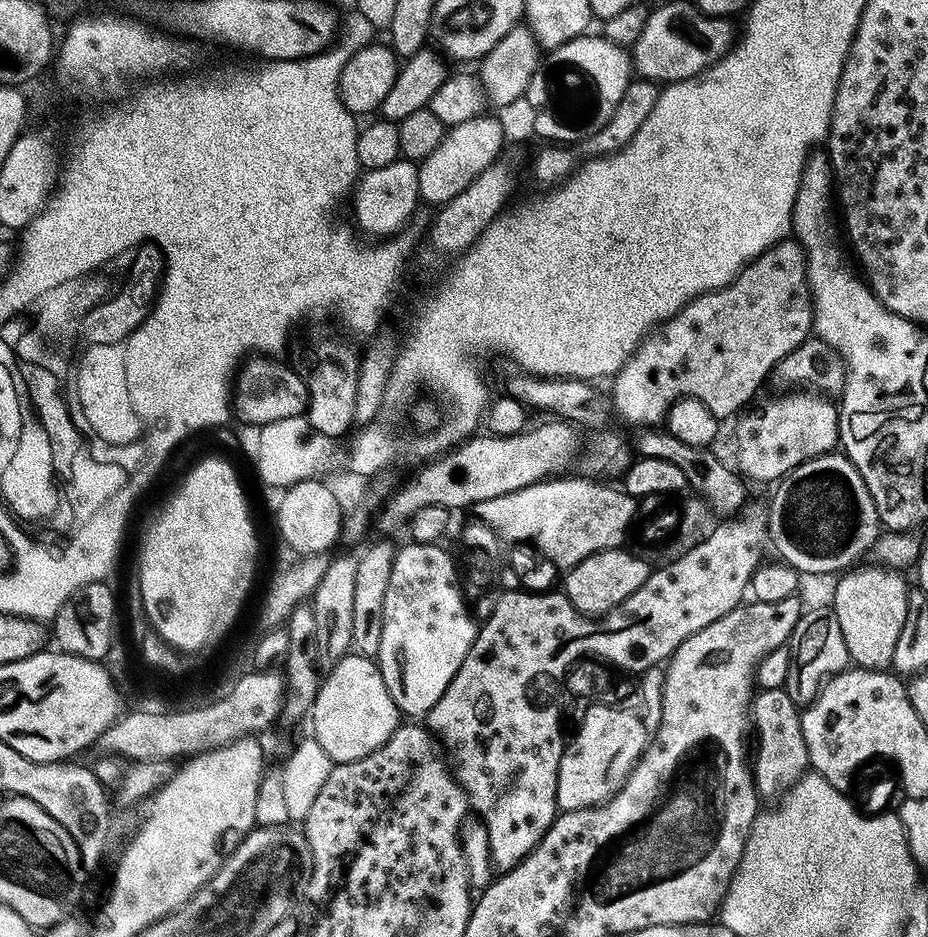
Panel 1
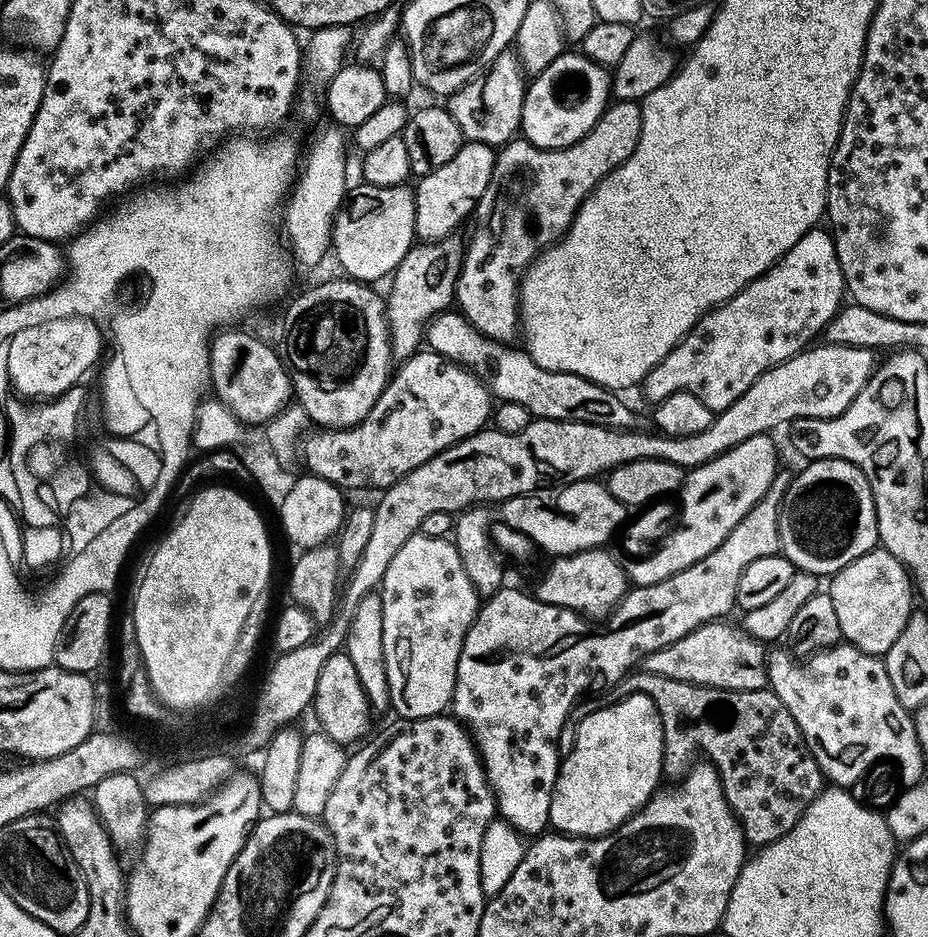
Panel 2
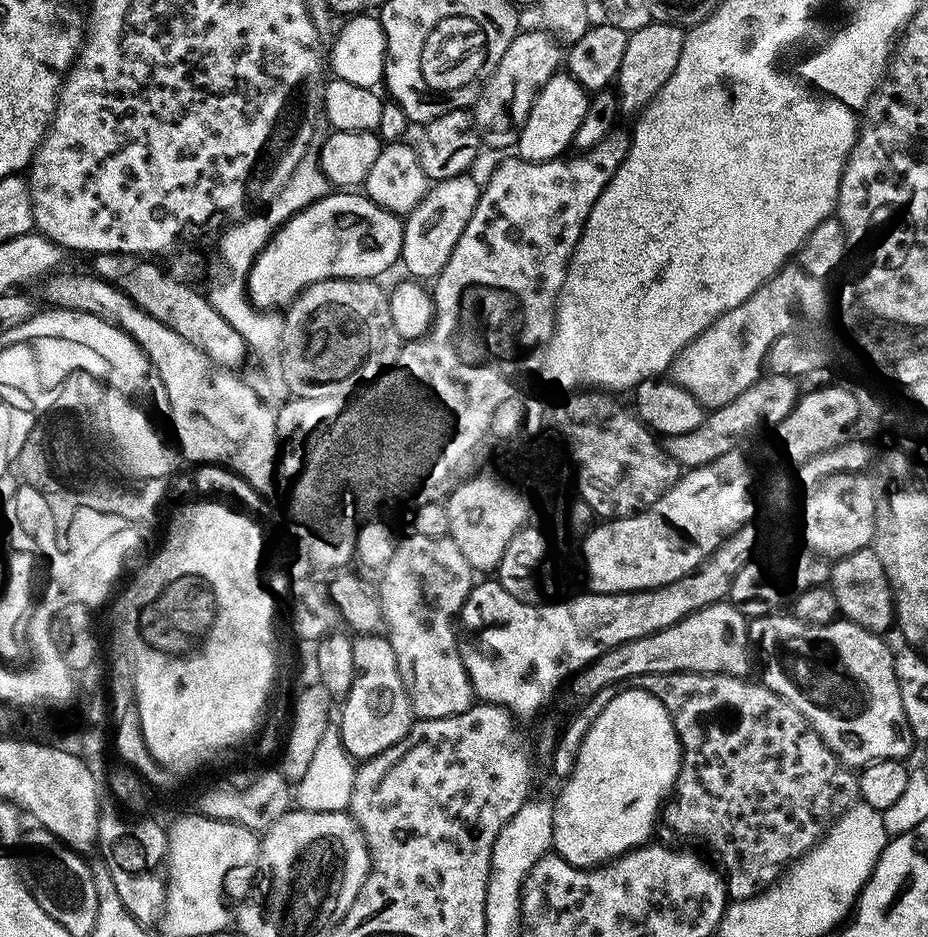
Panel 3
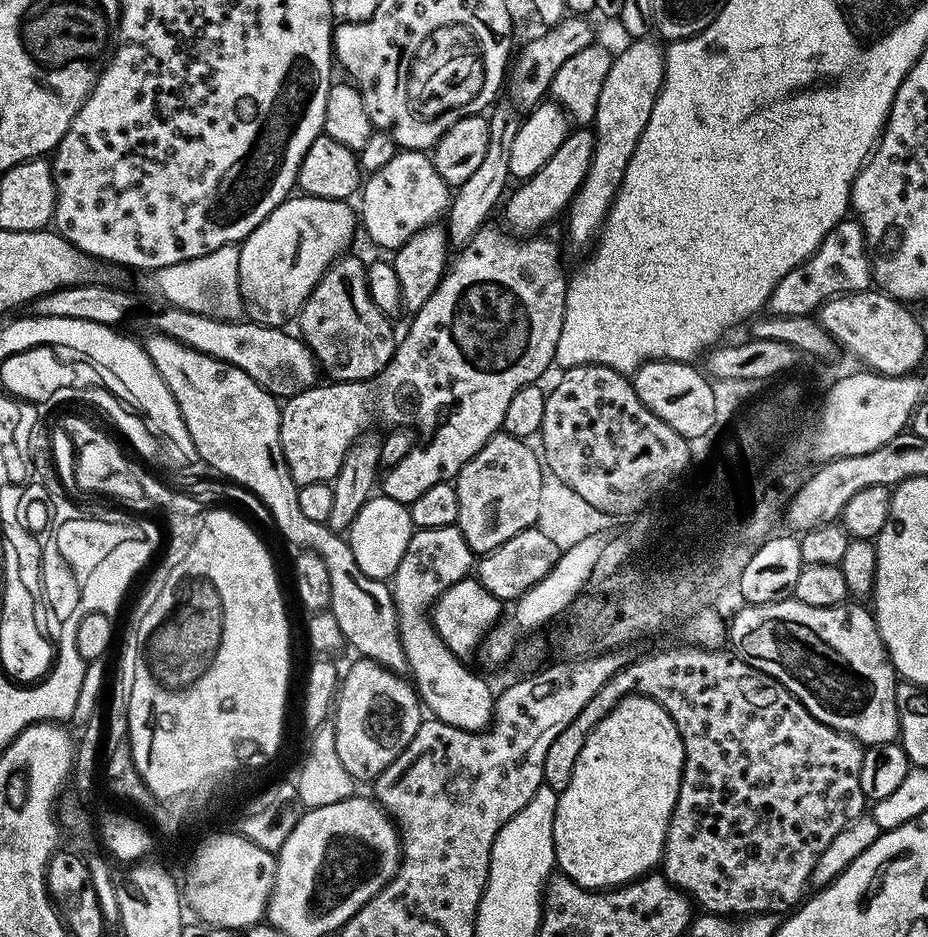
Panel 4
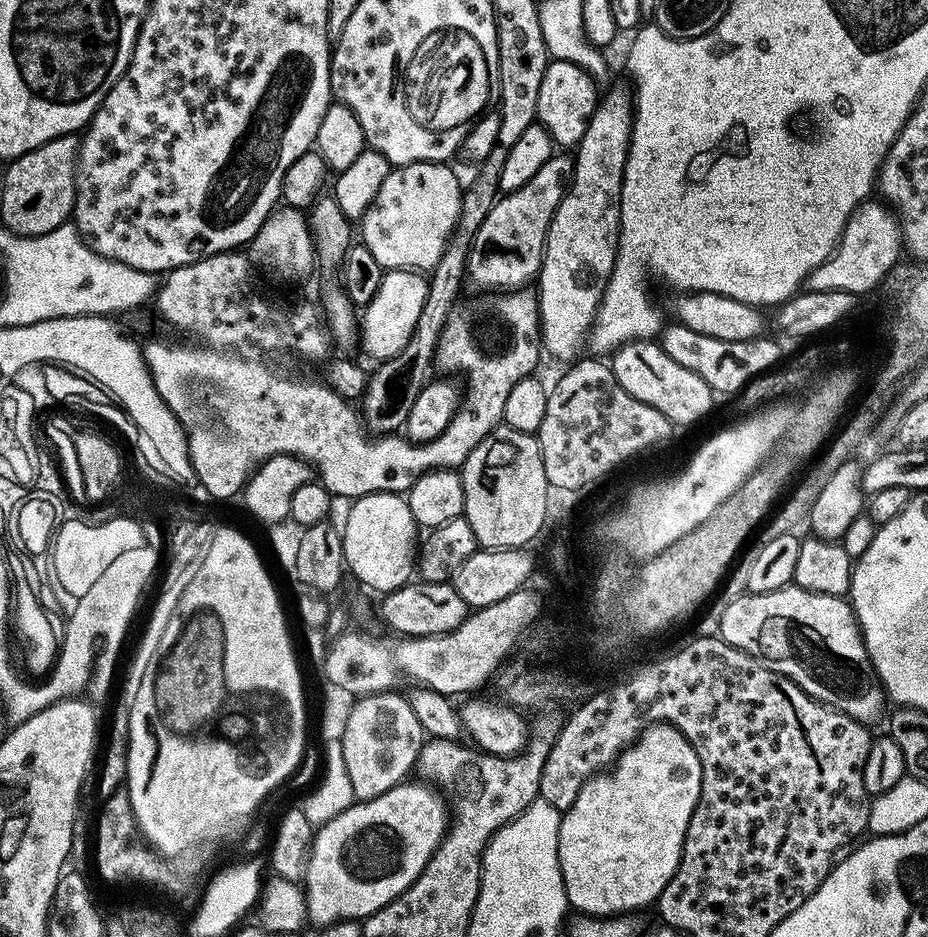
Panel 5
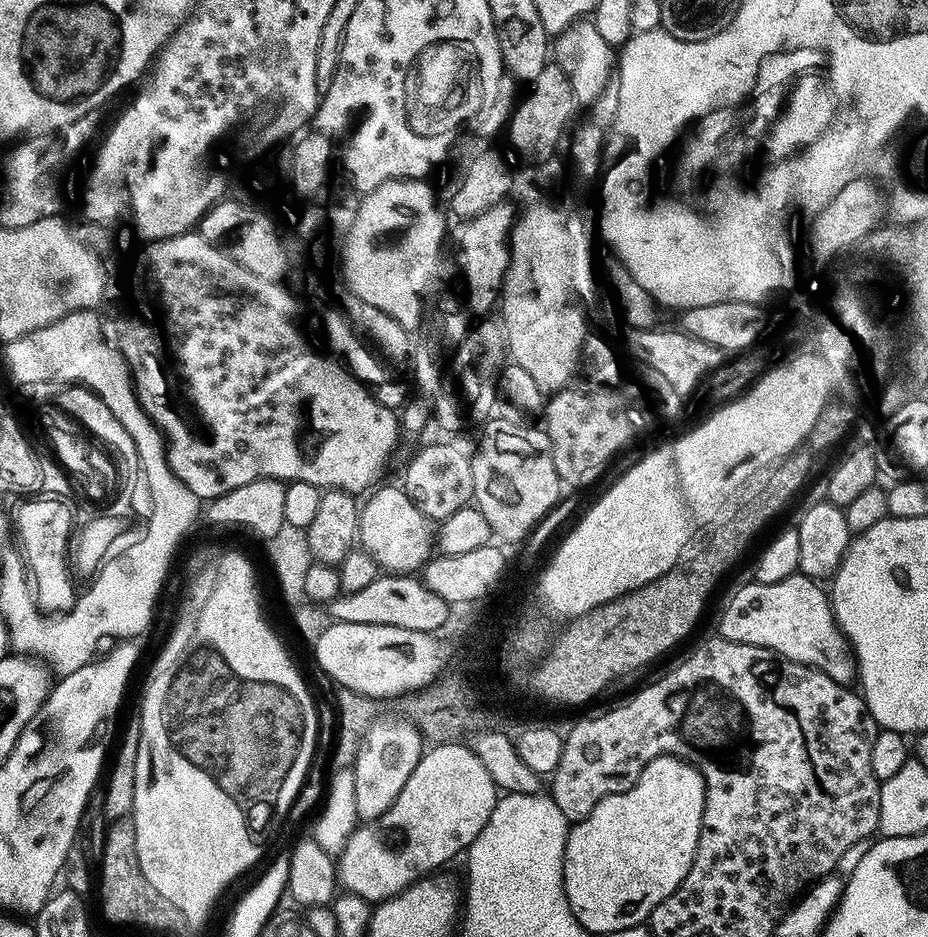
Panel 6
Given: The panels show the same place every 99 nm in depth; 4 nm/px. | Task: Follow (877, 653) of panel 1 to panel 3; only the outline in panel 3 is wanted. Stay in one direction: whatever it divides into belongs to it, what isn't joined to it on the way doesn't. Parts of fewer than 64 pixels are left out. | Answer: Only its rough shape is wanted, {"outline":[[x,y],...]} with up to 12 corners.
{"outline":[[875,547],[841,556],[839,615],[871,632],[894,624],[892,585]]}

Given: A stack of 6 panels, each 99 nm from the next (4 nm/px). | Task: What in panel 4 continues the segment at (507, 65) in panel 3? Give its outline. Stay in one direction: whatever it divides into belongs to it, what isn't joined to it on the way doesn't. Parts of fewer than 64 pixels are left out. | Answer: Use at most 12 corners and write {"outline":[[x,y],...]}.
{"outline":[[568,14],[515,57],[511,103],[531,110],[566,58],[596,39],[593,21]]}

